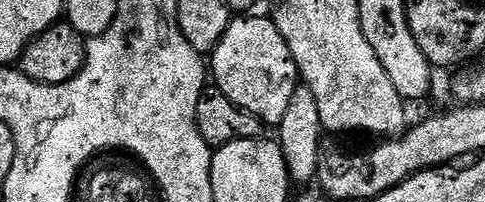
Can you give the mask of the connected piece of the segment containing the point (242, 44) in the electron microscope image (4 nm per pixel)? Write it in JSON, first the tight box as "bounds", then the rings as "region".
{"bounds":[210,16,298,127],"region":[[[236,16],[210,55],[210,78],[238,108],[258,116],[265,127],[279,127],[298,85],[296,61],[271,17]]]}

